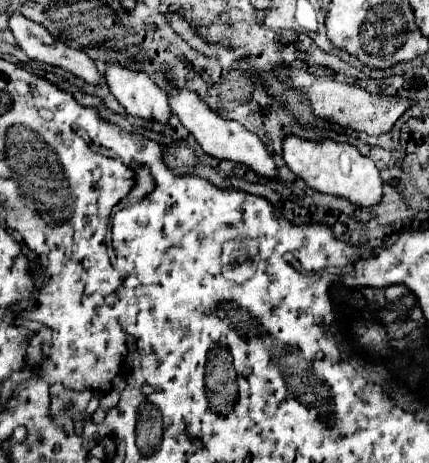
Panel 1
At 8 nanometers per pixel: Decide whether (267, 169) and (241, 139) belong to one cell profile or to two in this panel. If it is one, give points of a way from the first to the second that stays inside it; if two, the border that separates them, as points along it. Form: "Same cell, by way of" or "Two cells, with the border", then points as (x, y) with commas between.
Same cell, by way of (251, 155)

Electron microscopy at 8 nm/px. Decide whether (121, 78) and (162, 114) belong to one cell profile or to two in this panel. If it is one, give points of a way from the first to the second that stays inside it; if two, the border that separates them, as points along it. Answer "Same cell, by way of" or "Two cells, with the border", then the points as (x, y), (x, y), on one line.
Same cell, by way of (157, 107)

